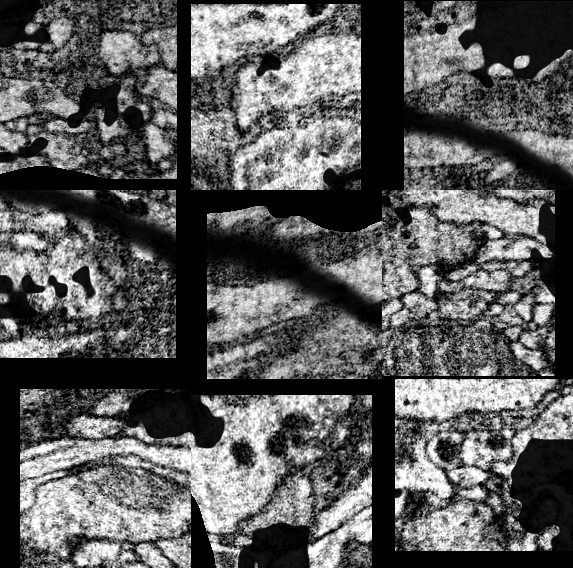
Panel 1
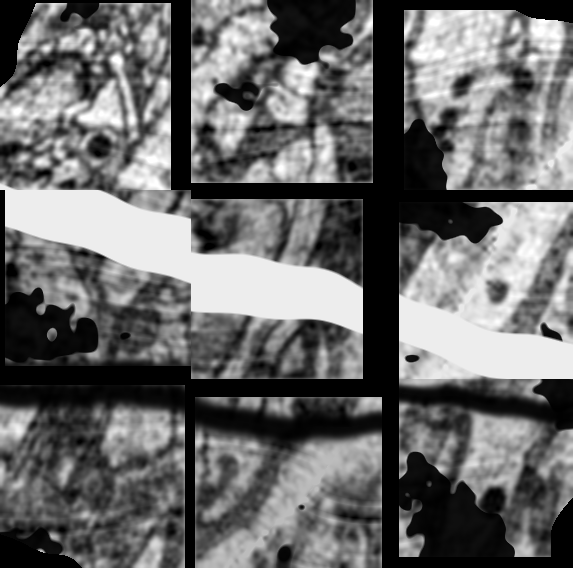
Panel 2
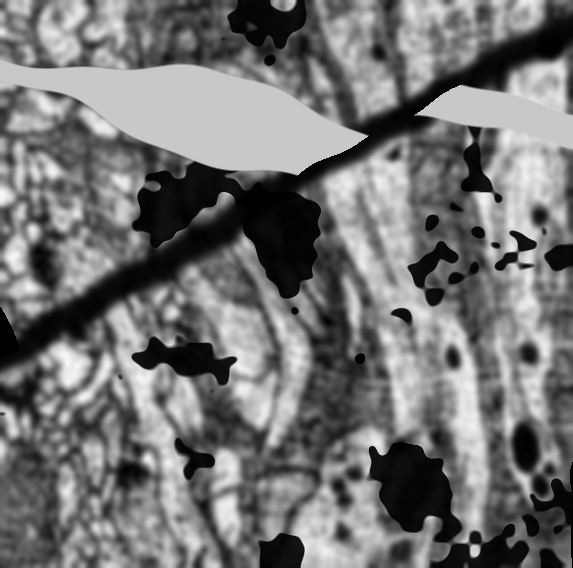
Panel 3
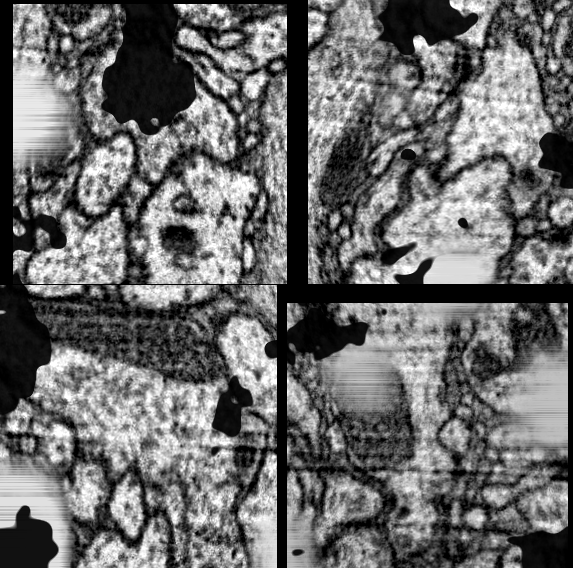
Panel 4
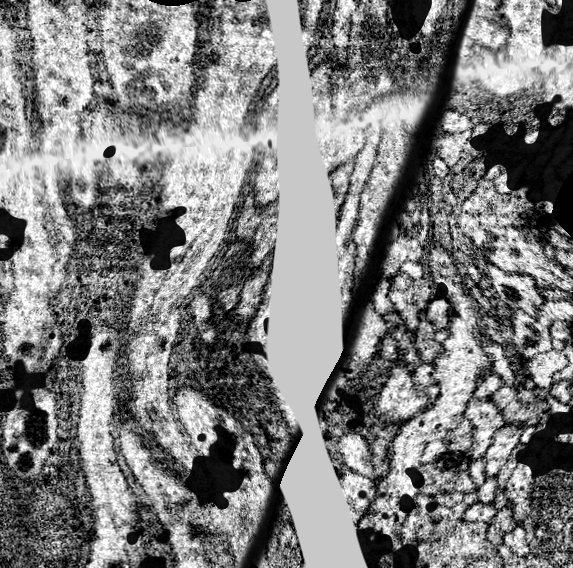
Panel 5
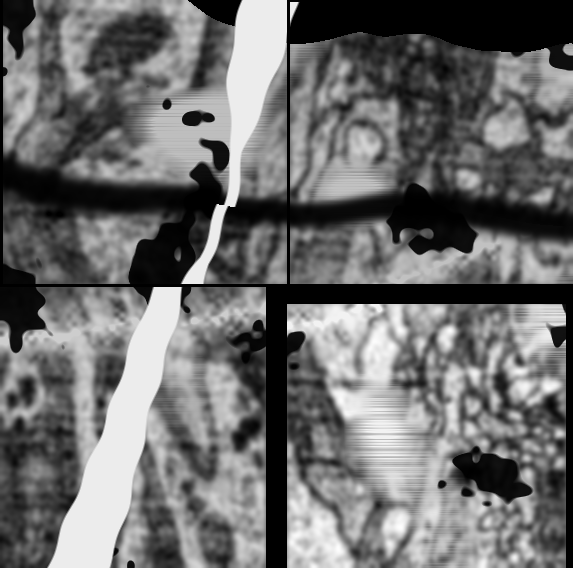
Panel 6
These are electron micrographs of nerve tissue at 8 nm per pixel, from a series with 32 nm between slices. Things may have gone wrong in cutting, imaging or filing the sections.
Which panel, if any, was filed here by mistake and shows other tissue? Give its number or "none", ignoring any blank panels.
4

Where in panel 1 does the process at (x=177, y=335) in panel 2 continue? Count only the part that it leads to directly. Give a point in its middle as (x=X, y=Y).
(x=182, y=554)

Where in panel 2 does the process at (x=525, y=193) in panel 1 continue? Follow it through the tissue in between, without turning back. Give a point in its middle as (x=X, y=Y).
(x=231, y=117)

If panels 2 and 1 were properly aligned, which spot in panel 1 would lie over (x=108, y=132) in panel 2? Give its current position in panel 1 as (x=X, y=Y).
(x=432, y=452)

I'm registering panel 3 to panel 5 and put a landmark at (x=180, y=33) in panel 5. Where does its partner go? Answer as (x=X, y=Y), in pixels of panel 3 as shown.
(x=408, y=28)

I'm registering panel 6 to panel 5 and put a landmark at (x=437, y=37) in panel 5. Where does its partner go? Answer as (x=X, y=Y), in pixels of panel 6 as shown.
(x=427, y=51)

